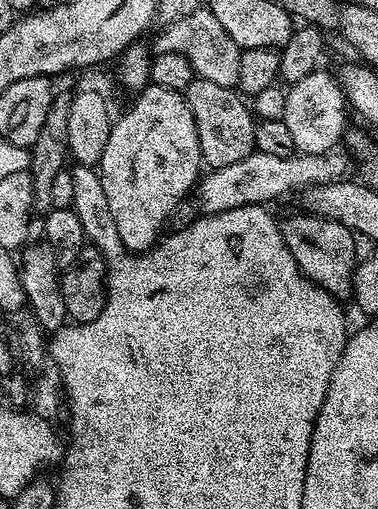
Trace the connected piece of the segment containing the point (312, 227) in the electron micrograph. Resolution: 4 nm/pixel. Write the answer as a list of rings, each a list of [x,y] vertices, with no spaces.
[[[299,212],[280,222],[282,240],[290,248],[290,256],[300,265],[300,271],[315,286],[330,292],[337,300],[348,300],[352,297],[352,271],[358,261],[354,252],[356,235],[350,228],[338,224],[338,220],[323,218],[317,214]]]

